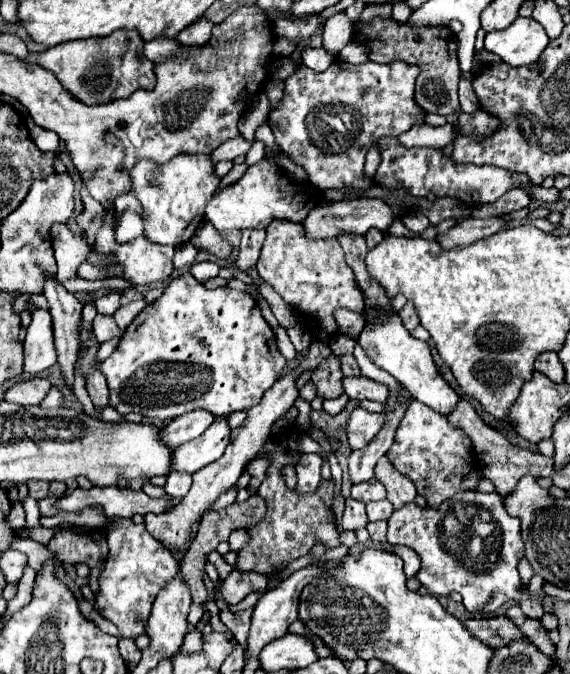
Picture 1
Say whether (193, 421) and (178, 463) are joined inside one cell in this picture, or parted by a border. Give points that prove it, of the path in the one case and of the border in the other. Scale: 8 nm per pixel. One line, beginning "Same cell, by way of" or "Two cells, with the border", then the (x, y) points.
Two cells, with the border (173, 449), (201, 436), (214, 423), (215, 417)

